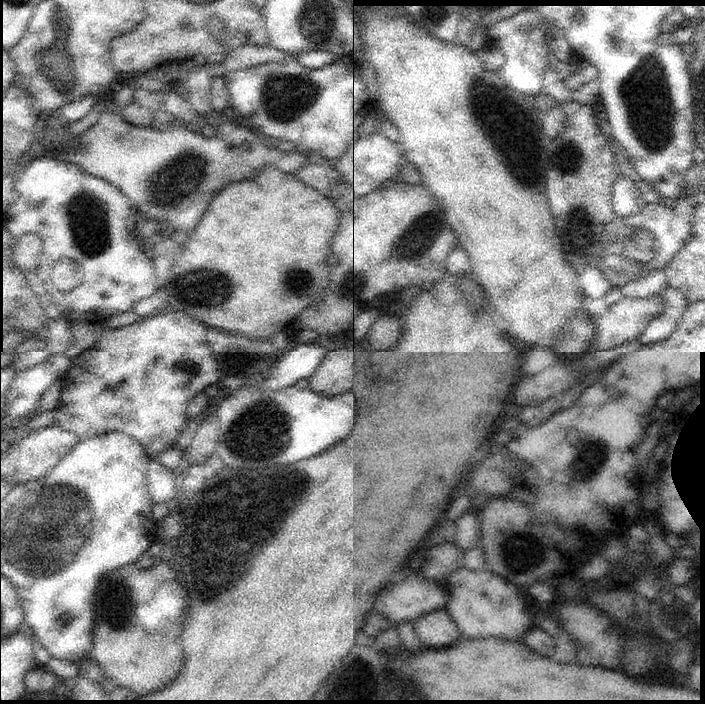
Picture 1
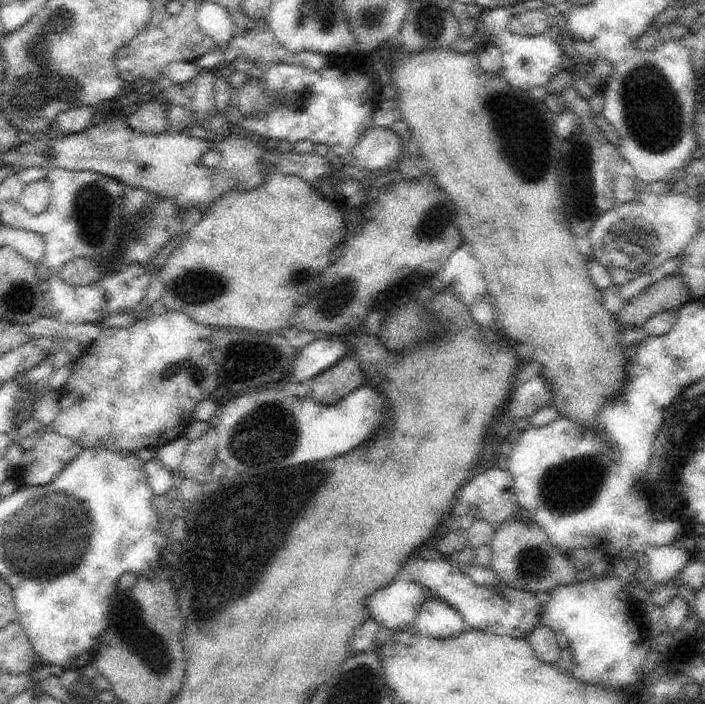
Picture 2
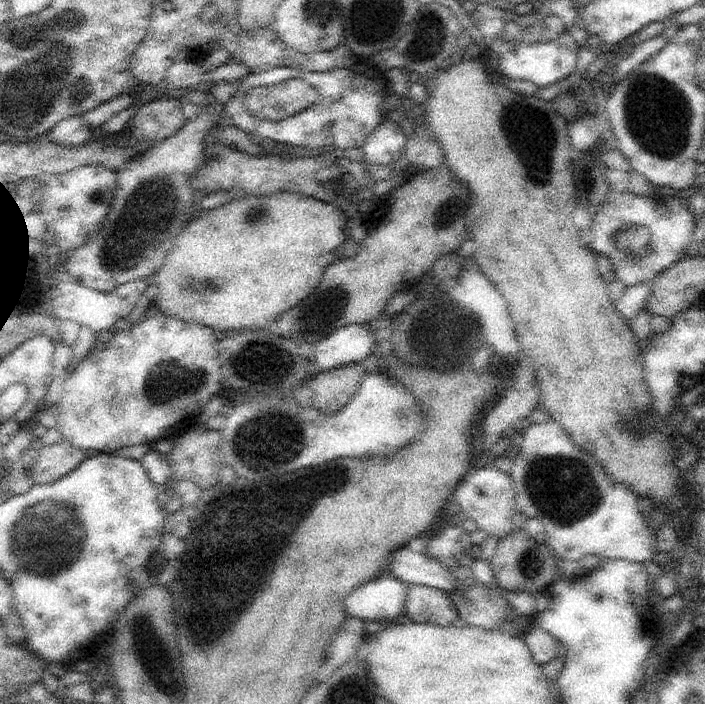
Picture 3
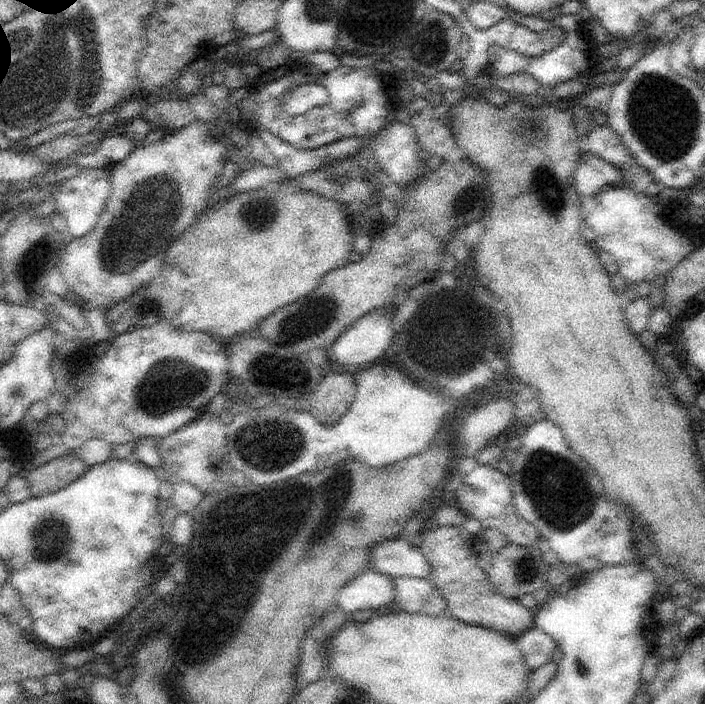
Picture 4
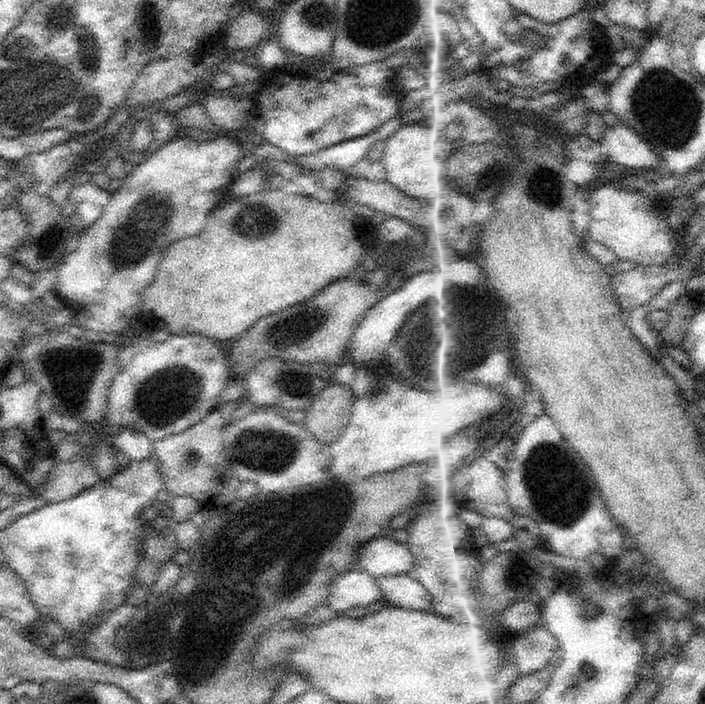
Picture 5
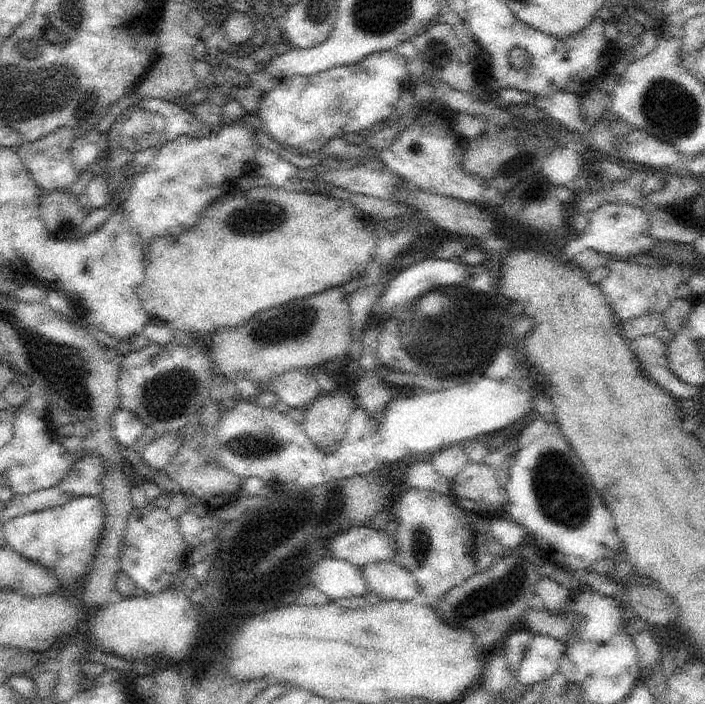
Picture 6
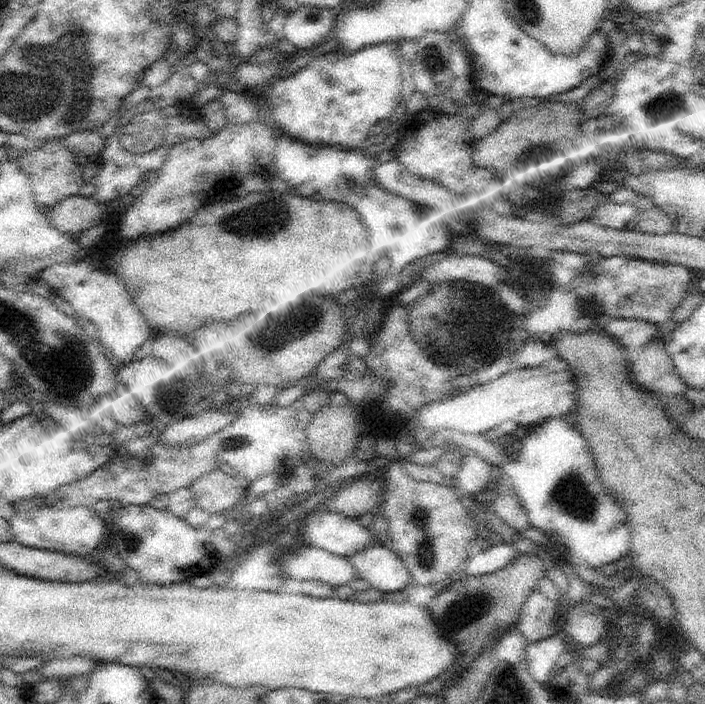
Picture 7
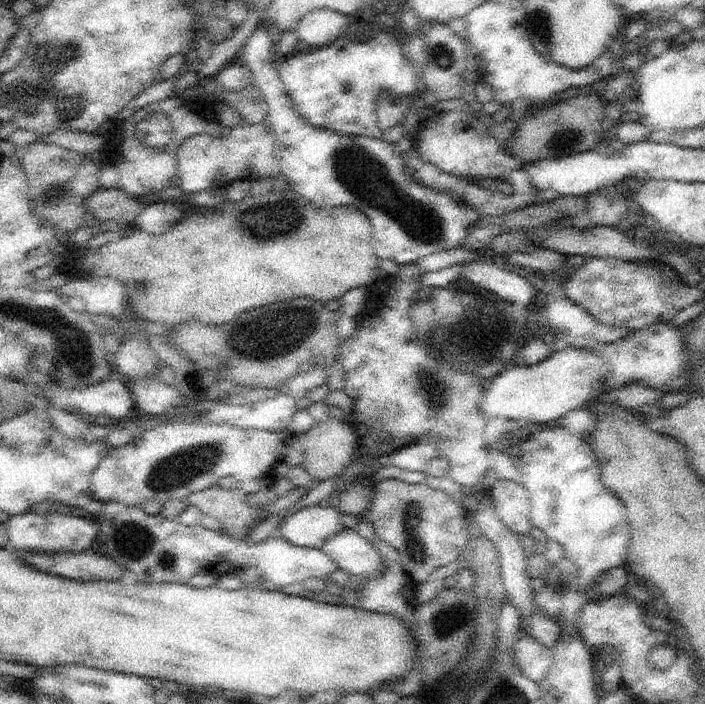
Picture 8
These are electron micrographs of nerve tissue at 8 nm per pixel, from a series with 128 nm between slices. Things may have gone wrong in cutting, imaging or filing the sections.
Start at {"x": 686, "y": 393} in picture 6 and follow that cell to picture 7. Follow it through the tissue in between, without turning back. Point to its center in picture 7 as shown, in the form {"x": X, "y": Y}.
{"x": 653, "y": 370}

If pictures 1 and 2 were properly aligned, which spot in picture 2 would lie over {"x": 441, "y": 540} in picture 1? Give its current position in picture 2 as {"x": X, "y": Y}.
{"x": 447, "y": 544}

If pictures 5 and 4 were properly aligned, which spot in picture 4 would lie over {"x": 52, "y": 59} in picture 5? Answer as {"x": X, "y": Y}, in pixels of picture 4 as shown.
{"x": 52, "y": 54}

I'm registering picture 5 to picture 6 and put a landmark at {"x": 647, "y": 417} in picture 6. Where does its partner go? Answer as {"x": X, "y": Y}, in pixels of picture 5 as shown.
{"x": 647, "y": 412}

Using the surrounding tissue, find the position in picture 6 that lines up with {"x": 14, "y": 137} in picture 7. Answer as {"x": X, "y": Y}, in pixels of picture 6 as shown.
{"x": 19, "y": 135}

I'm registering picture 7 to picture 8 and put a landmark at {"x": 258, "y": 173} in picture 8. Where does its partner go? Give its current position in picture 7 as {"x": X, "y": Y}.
{"x": 253, "y": 175}

